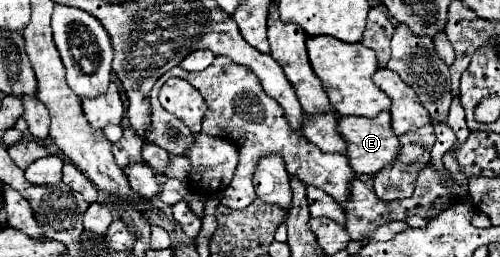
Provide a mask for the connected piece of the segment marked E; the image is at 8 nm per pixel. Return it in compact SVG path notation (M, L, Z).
M389 111L379 113L375 119L339 117L339 133L347 141L347 157L349 157L349 163L353 165L353 171L357 175L361 175L361 173L375 175L375 173L379 173L389 161L395 161L397 153L401 151L399 137L391 129L391 115L389 115Z

